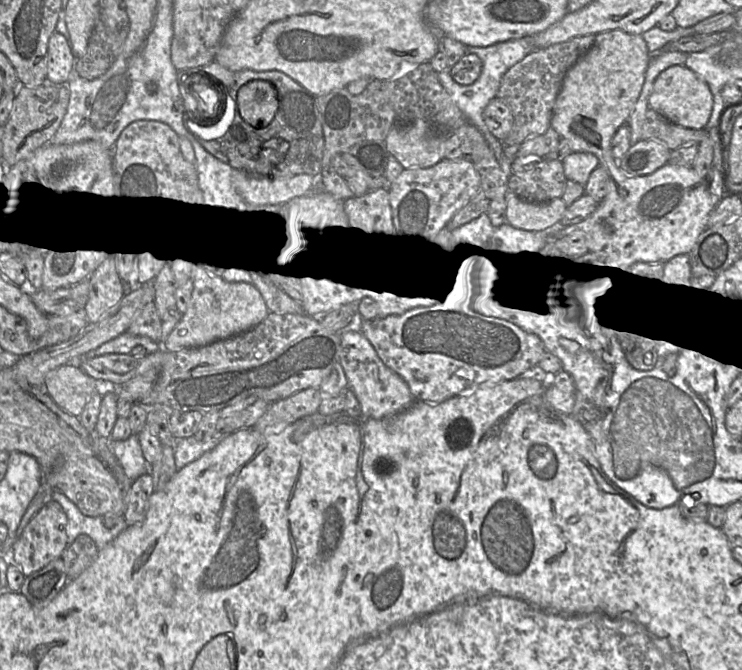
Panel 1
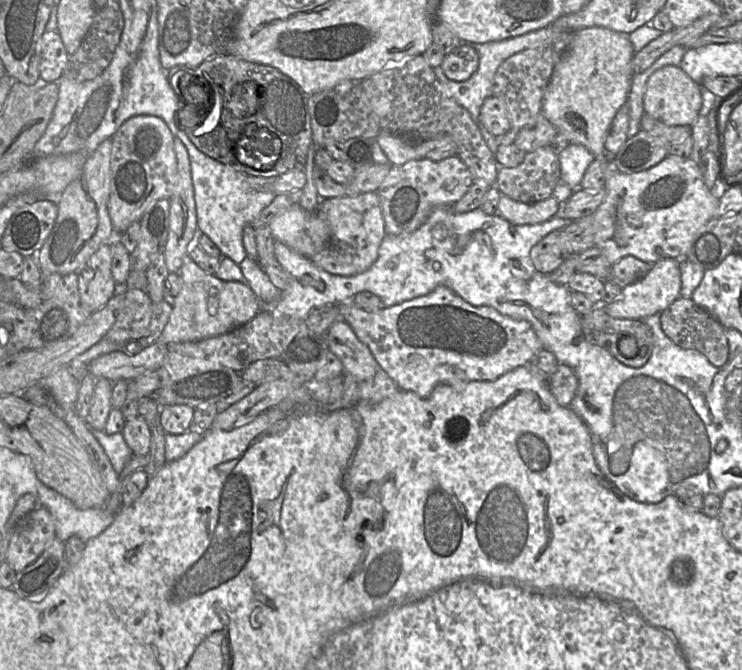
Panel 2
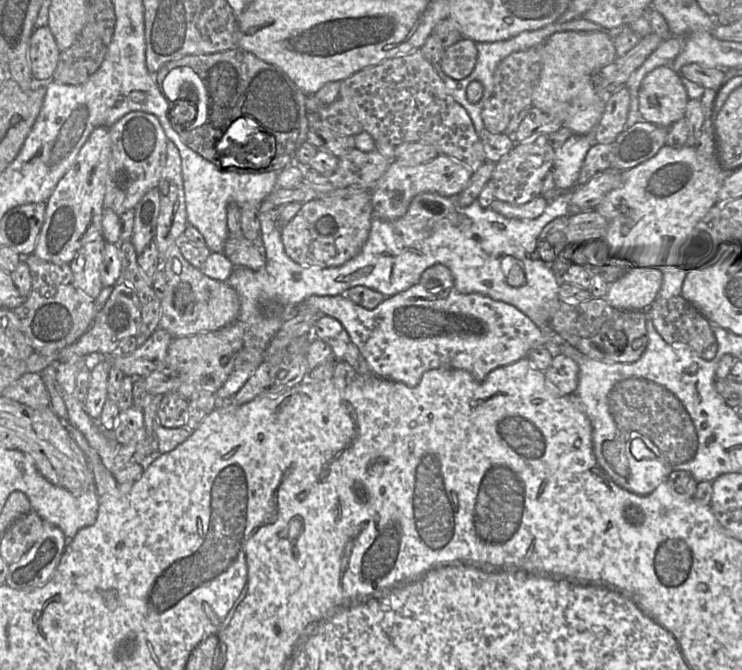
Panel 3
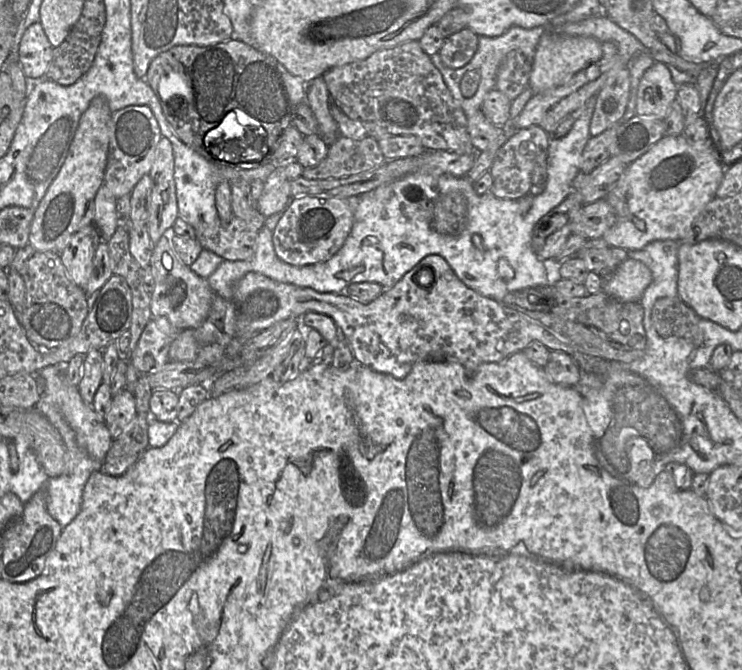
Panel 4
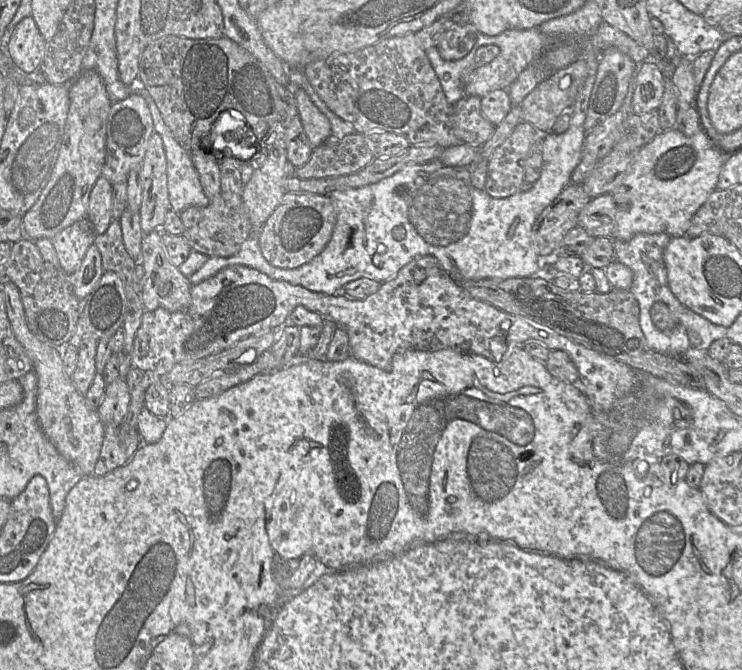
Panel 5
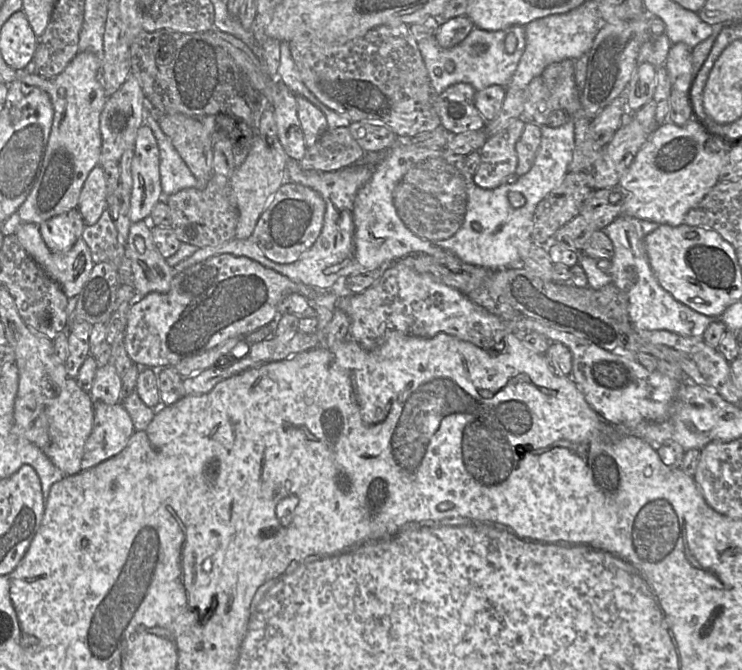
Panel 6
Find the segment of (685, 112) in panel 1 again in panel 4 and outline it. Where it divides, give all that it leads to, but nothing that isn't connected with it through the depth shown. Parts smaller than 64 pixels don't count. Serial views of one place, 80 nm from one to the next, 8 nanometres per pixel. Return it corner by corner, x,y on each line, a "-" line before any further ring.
656,62
644,73
637,92
636,113
664,119
677,98
678,85
664,63

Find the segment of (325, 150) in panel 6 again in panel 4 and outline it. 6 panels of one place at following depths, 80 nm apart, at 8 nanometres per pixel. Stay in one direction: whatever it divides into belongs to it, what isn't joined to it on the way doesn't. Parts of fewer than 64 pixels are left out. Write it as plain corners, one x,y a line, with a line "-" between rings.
366,136
360,140
337,137
329,146
326,157
301,175
306,180
328,180
349,177
373,170
386,161
377,140

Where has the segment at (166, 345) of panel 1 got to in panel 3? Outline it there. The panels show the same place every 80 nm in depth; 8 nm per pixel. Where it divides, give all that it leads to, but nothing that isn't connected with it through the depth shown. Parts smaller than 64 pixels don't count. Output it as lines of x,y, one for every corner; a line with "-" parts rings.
178,245
170,246
165,255
159,254
158,271
162,271
167,278
166,289
160,298
160,327
170,333
173,338
216,331
237,321
240,313
240,300
237,292
226,281
212,279
202,273
200,269
192,266
182,256

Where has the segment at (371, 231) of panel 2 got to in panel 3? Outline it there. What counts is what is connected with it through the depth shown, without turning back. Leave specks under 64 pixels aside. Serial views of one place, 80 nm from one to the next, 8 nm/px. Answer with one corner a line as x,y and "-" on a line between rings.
371,191
352,196
321,196
306,200
298,213
281,226
286,254
303,266
330,268
341,266
357,256
368,239
375,218

